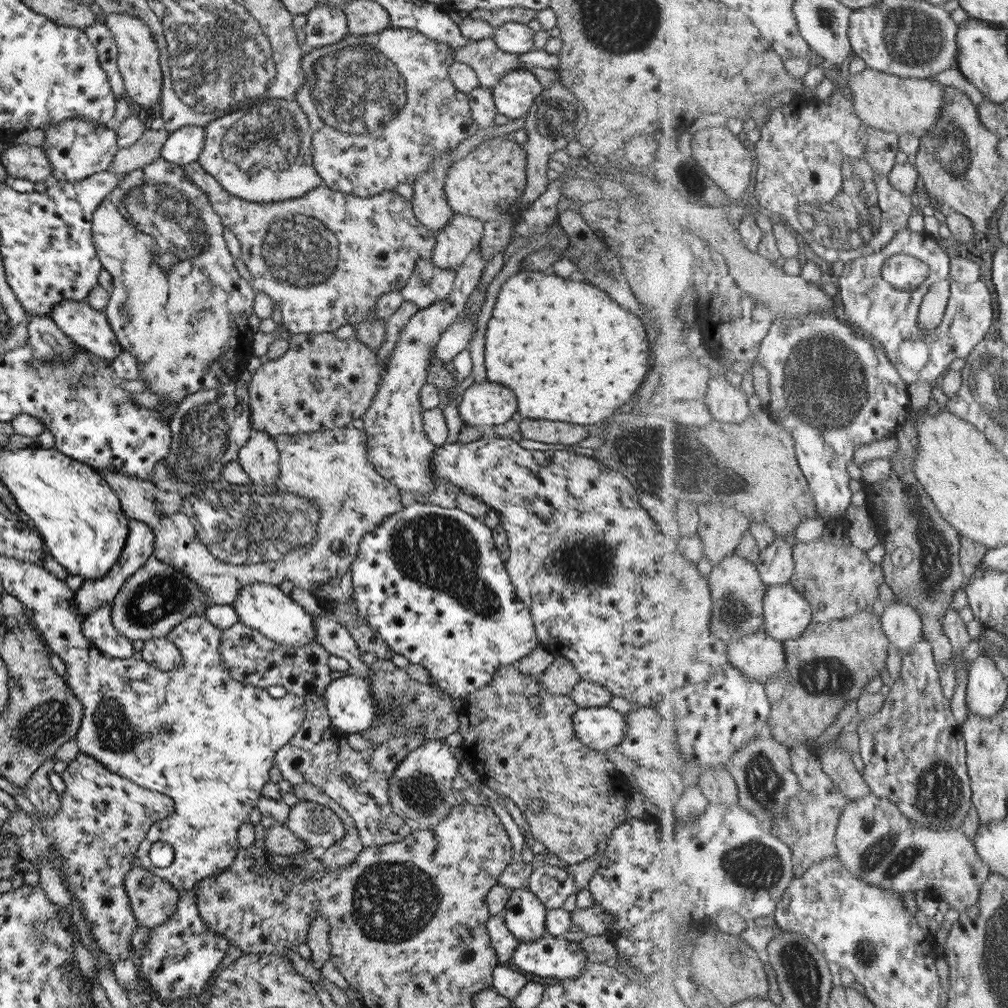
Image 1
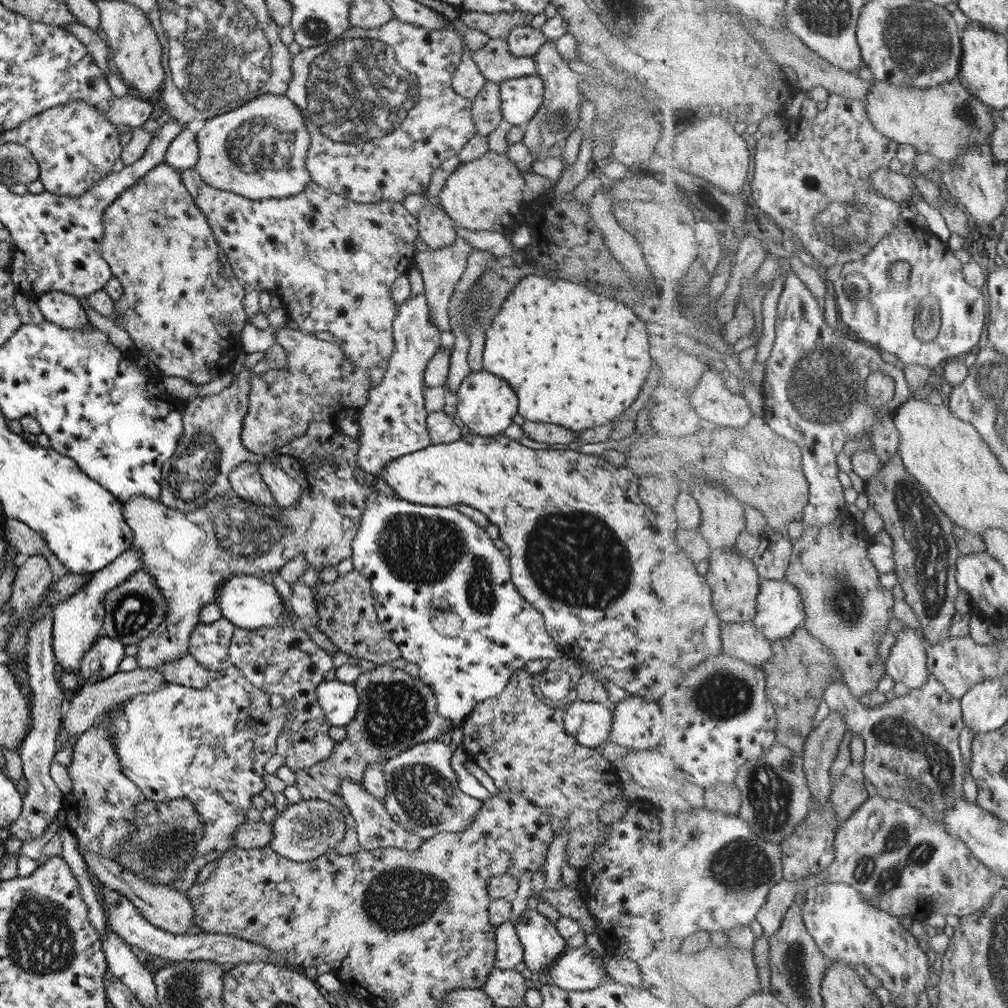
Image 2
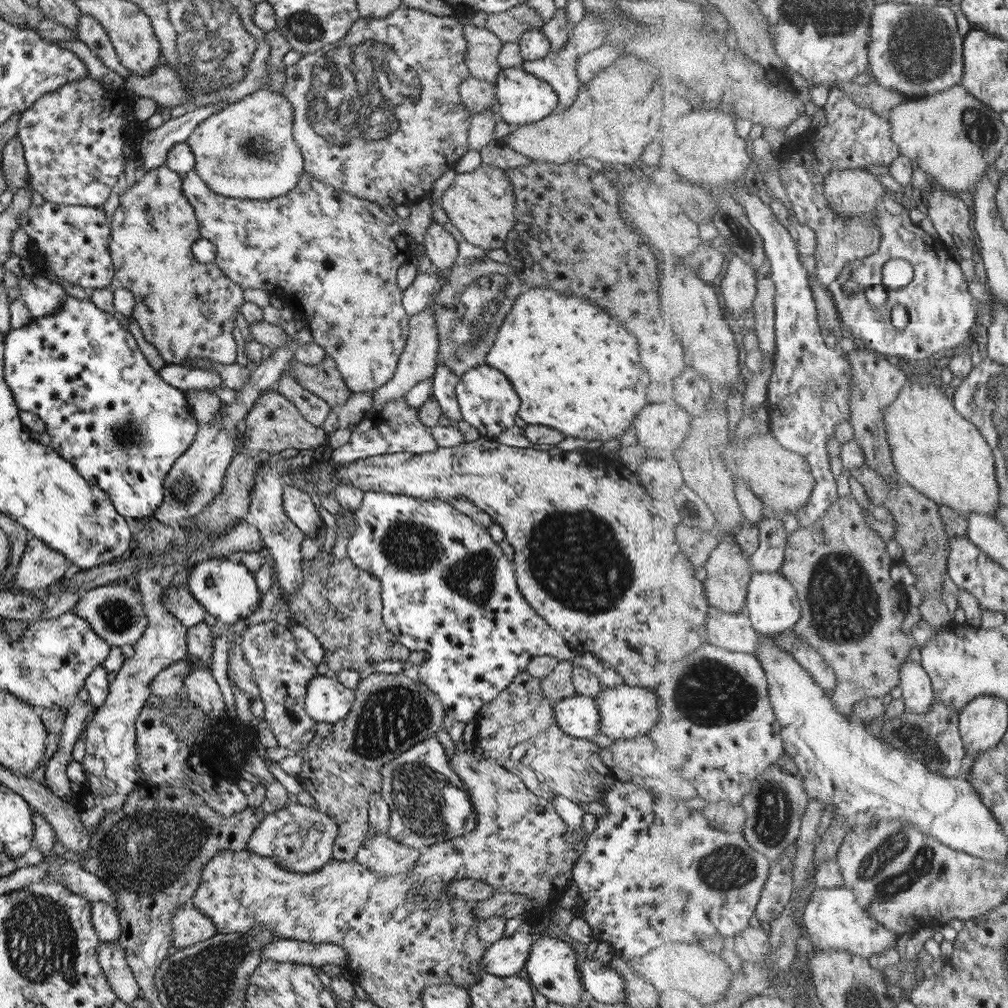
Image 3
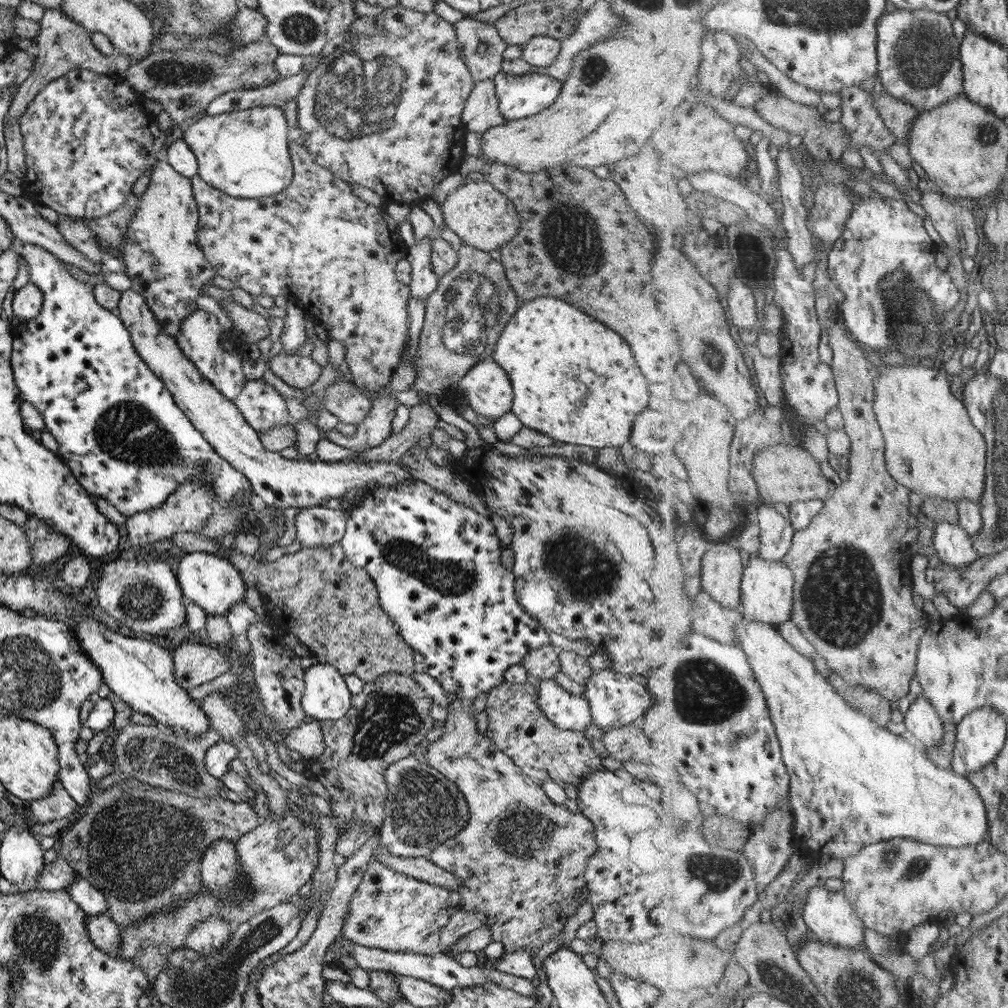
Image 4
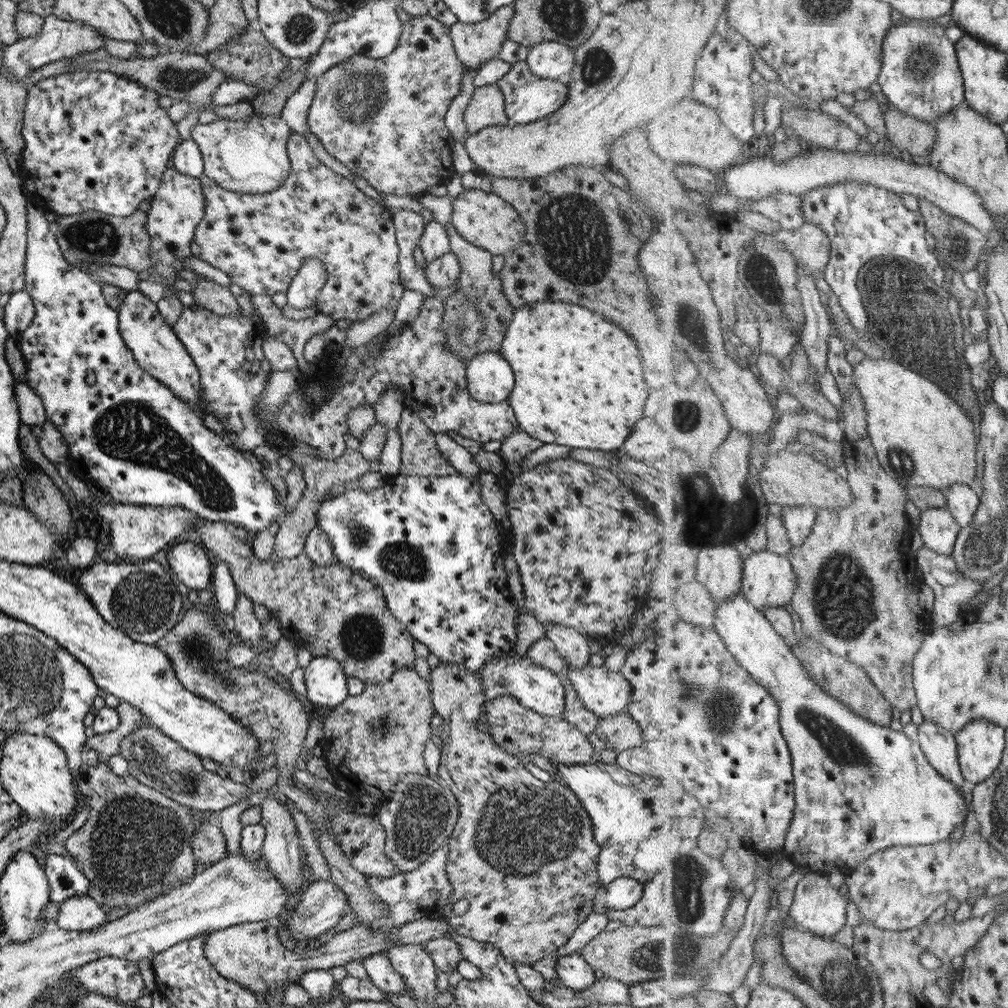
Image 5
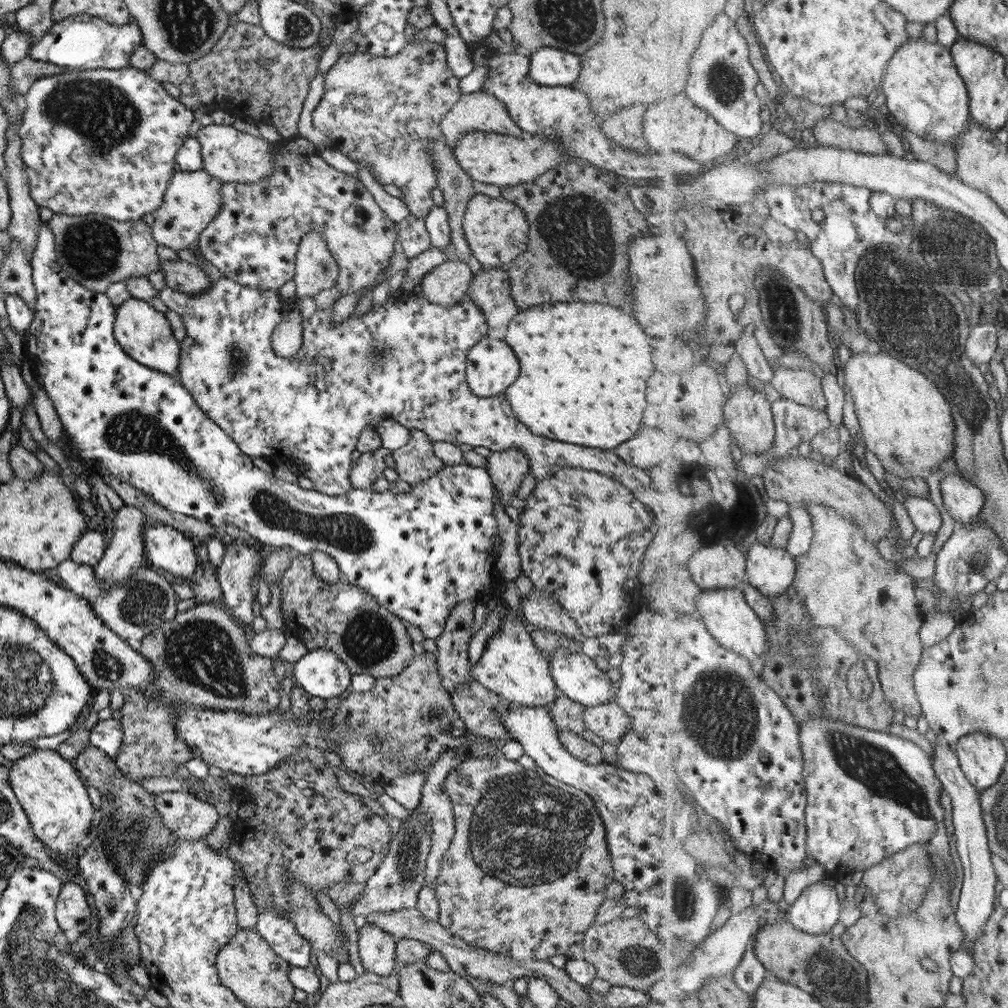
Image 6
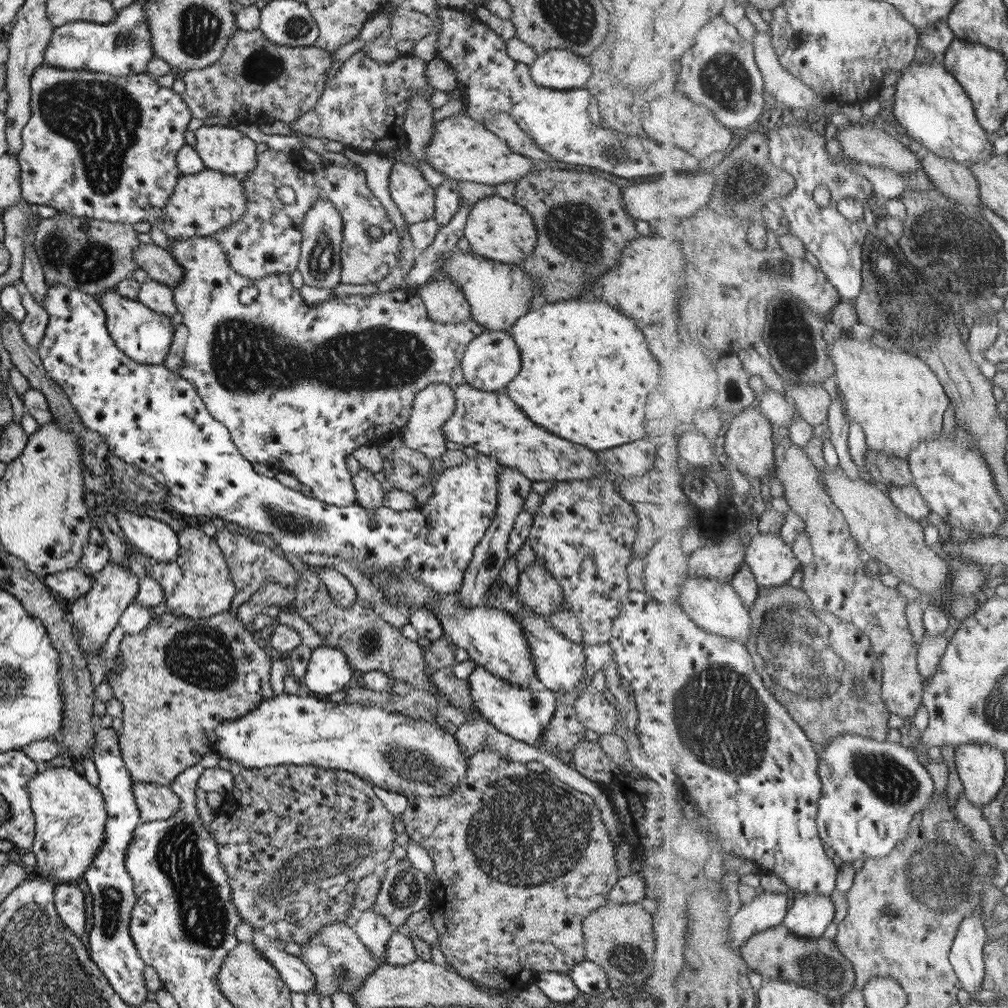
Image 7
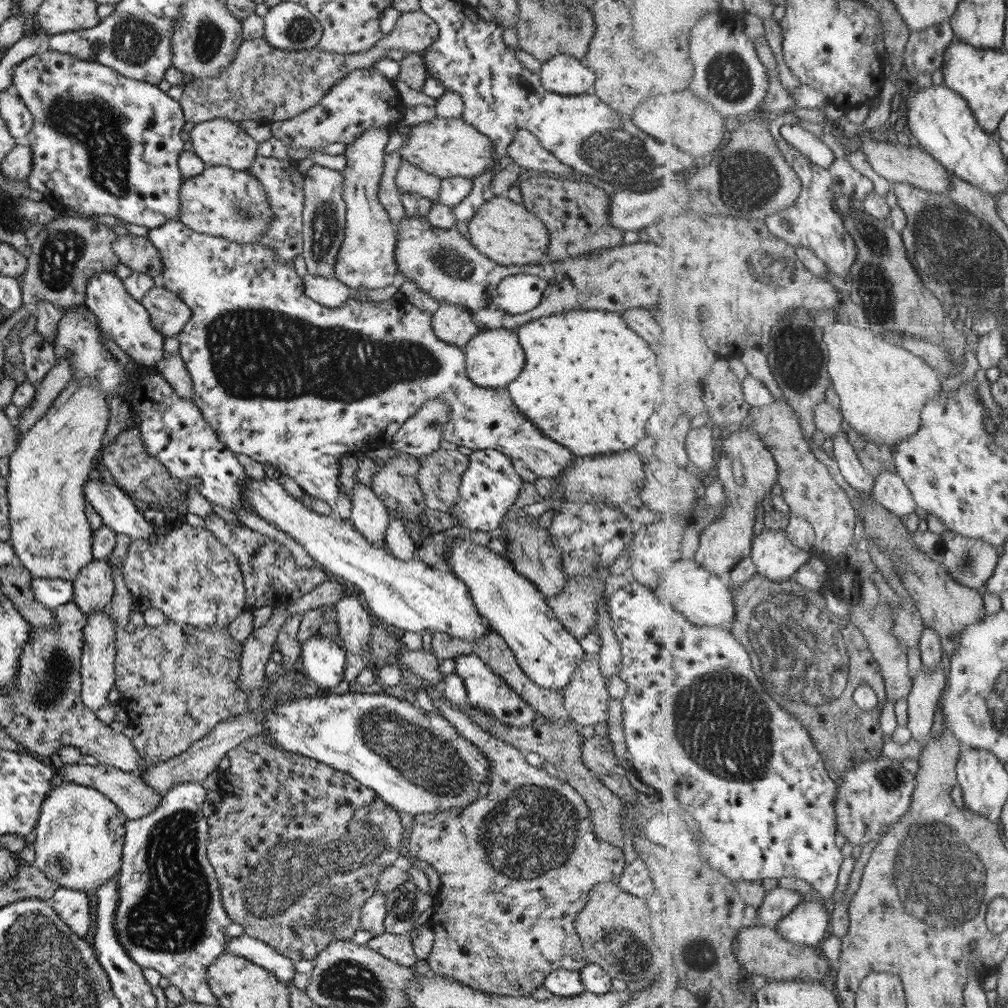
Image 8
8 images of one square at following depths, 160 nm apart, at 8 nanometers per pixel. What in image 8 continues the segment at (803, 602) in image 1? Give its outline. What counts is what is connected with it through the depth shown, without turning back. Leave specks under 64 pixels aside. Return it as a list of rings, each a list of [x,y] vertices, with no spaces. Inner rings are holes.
[[[776,528],[764,529],[754,538],[751,558],[758,574],[779,582],[799,573],[812,554],[793,544],[785,530]]]

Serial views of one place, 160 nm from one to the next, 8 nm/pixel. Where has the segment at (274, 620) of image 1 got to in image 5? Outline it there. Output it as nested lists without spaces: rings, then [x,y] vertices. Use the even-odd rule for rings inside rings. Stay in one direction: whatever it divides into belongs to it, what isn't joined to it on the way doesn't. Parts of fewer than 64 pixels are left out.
[[[190,541],[171,542],[165,546],[165,560],[170,573],[190,590],[212,590],[213,568],[204,548]]]

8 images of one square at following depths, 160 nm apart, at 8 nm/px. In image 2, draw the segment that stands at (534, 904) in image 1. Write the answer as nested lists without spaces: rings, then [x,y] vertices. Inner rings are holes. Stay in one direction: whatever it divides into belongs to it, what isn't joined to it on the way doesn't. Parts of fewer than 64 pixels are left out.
[[[528,907],[517,918],[511,918],[512,925],[521,942],[522,960],[525,966],[539,975],[543,982],[543,973],[551,962],[563,952],[565,939],[560,938],[554,924],[549,922],[536,910]]]

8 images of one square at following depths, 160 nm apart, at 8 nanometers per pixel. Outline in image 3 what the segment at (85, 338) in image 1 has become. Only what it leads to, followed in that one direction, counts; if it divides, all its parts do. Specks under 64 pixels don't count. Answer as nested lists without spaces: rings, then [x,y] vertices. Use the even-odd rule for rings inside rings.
[[[18,277],[19,297],[31,318],[53,314],[63,302],[65,291],[61,285],[43,277]]]

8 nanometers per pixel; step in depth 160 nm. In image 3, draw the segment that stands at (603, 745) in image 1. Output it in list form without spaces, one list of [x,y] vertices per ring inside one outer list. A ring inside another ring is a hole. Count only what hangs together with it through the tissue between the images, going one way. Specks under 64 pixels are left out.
[[[575,694],[551,705],[557,726],[565,734],[591,740],[599,733],[599,711],[591,697]]]

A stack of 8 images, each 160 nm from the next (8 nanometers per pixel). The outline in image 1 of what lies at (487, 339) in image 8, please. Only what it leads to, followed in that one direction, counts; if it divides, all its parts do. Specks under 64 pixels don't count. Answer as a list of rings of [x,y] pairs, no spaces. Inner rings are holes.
[[[485,379],[463,391],[458,415],[471,427],[495,427],[509,421],[516,412],[515,402],[511,390]]]

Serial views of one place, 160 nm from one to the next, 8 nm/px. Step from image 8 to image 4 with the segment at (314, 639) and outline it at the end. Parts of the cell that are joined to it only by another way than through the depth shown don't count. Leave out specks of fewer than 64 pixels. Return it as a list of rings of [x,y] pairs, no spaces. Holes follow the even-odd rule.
[[[317,663],[303,673],[304,685],[300,705],[313,720],[338,720],[349,710],[351,694],[333,665]]]

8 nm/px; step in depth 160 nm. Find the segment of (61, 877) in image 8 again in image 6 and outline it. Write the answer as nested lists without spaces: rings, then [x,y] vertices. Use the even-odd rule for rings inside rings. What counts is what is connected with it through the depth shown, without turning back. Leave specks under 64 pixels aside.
[[[34,748],[29,754],[12,761],[8,779],[35,838],[44,844],[49,854],[53,854],[56,862],[65,864],[69,854],[75,853],[88,835],[93,816],[98,814],[71,761],[63,759],[56,750]]]

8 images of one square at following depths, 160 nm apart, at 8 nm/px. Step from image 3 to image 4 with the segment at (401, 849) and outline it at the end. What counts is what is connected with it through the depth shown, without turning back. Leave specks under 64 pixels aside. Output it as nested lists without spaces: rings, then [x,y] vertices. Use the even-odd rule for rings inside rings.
[[[373,859],[371,863],[367,864],[362,879],[351,895],[348,903],[349,918],[347,918],[347,922],[343,922],[341,938],[363,947],[430,956],[439,951],[439,930],[447,924],[447,920],[450,920],[455,912],[458,912],[460,897],[461,894],[457,890],[451,890],[445,886],[433,886],[409,878],[404,874],[393,872],[378,860]]]

